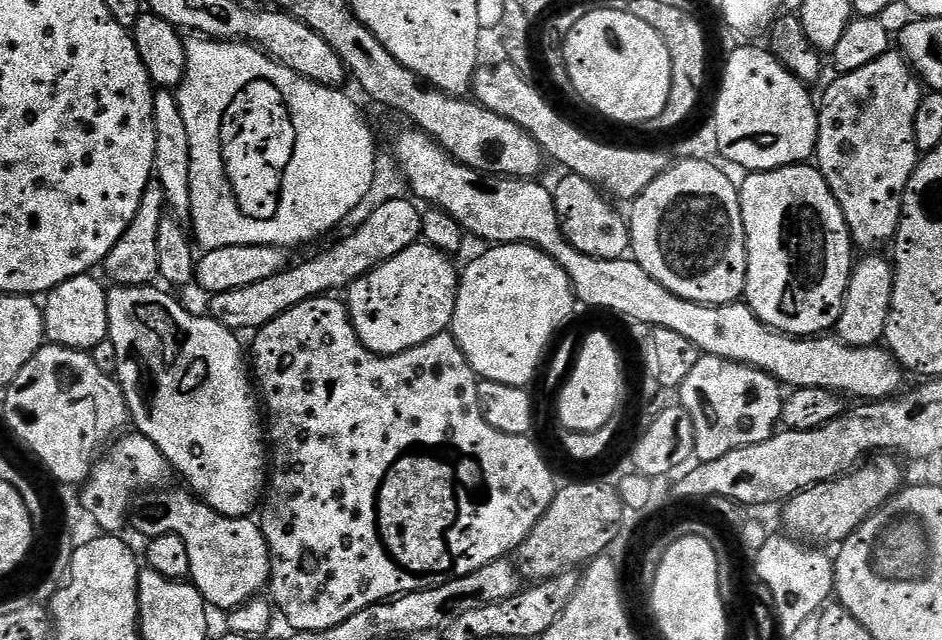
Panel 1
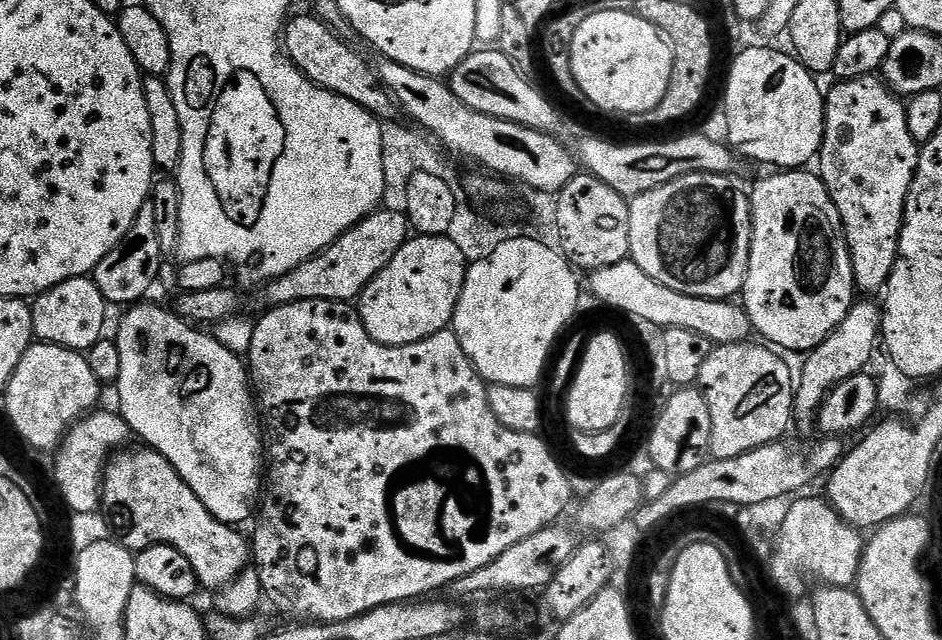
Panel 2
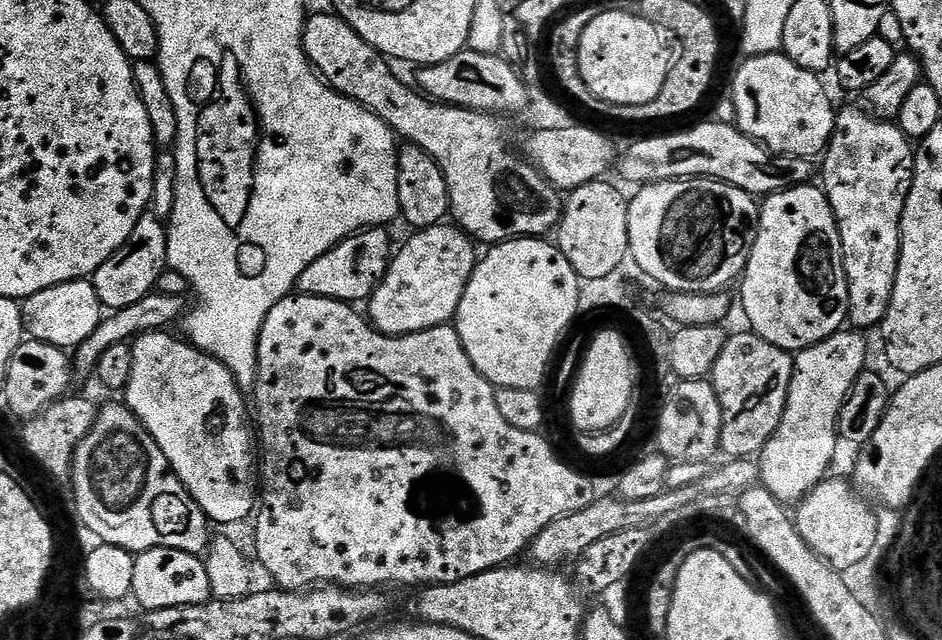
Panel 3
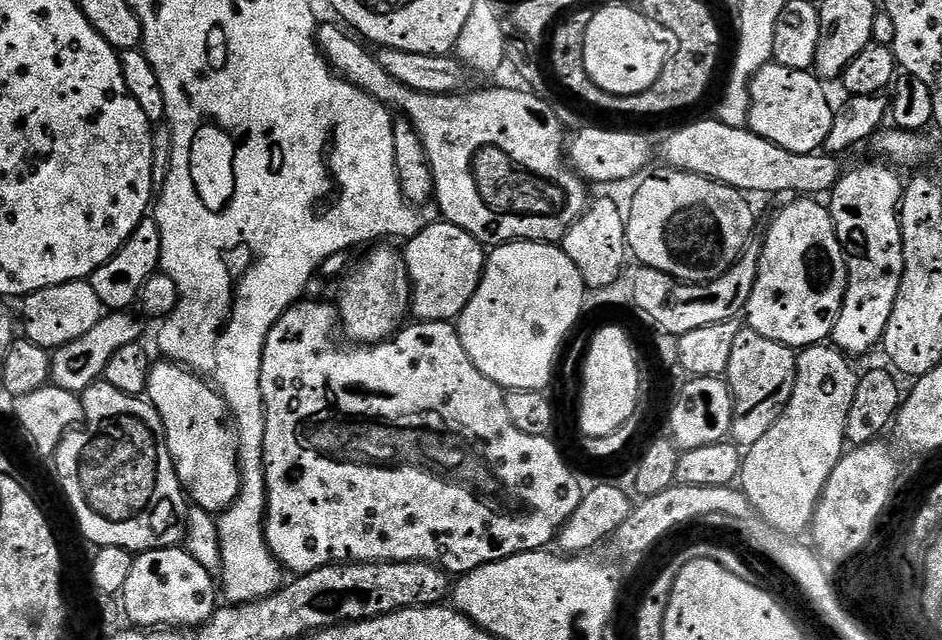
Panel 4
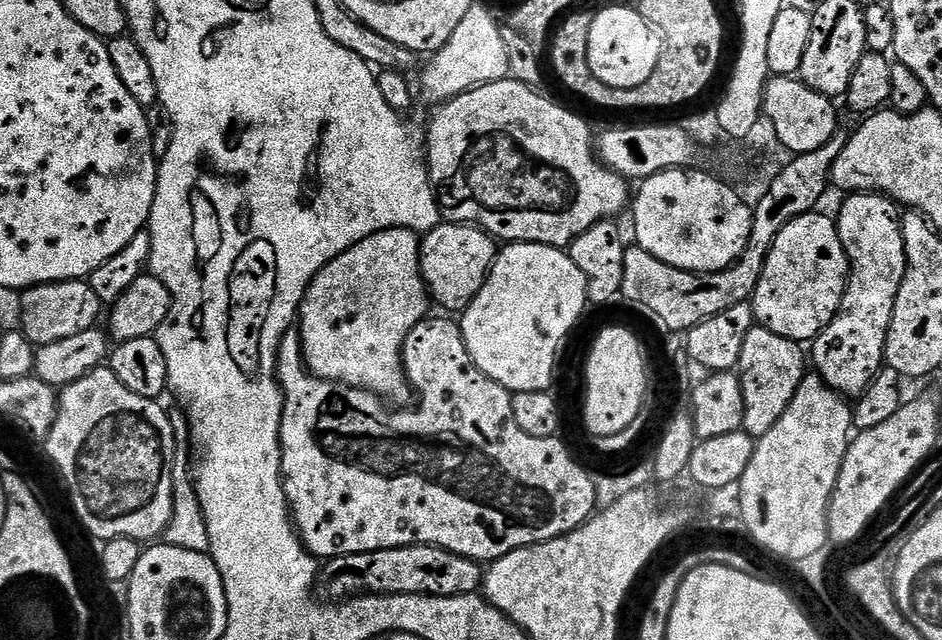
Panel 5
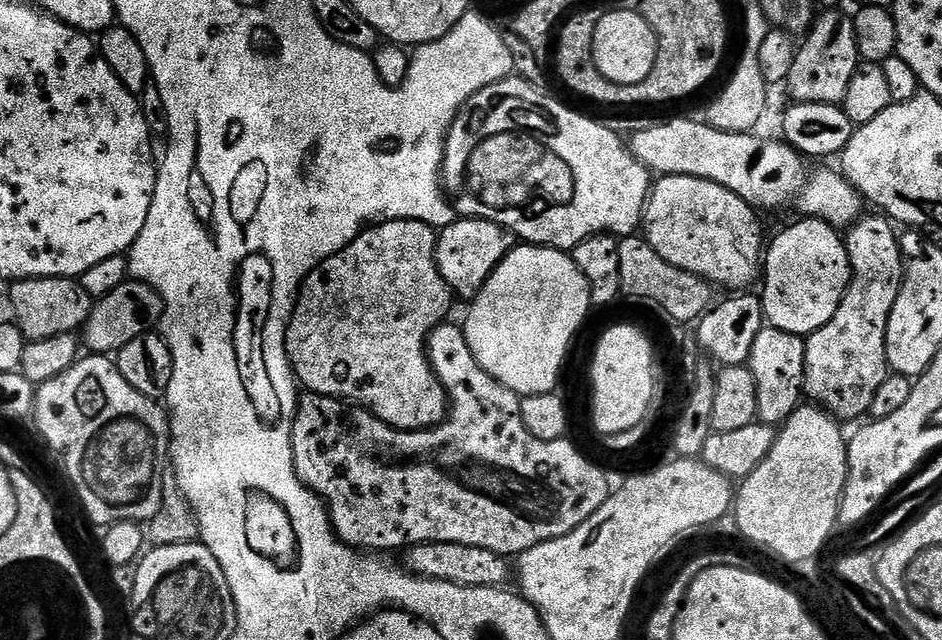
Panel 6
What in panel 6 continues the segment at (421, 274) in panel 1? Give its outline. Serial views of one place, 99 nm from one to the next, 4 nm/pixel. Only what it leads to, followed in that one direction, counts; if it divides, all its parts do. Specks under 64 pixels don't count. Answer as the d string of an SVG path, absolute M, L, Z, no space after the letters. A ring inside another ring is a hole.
M457 218L450 226L439 229L436 238L436 266L457 297L472 298L517 244L516 237L498 226L498 222Z

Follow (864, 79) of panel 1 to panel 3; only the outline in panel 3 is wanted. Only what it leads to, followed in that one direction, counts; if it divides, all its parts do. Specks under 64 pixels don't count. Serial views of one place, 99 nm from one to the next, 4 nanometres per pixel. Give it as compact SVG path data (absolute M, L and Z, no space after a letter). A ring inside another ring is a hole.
M863 107L848 108L842 111L836 117L836 130L832 134L832 139L828 142L828 147L822 153L822 161L824 160L824 181L822 187L824 195L828 198L828 204L832 208L832 213L836 219L836 229L840 235L840 250L844 254L844 273L848 279L848 319L847 323L853 329L865 330L864 328L875 329L884 323L884 315L890 310L892 305L892 295L894 294L894 286L896 285L896 275L898 274L898 266L900 265L900 219L902 218L902 210L904 203L908 197L908 185L912 182L912 158L914 155L913 145L910 143L904 131L895 123L887 120L878 120L875 116L869 114Z

